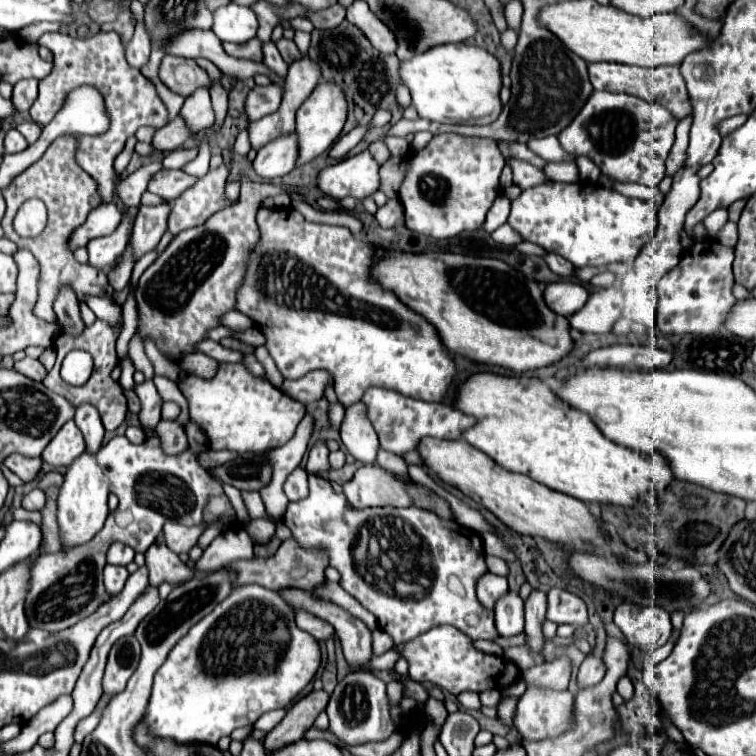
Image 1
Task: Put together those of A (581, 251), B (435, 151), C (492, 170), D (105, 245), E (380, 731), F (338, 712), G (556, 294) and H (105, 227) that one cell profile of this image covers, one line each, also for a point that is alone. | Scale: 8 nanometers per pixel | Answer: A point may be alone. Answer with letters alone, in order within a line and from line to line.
A
B C
D
E F
G
H

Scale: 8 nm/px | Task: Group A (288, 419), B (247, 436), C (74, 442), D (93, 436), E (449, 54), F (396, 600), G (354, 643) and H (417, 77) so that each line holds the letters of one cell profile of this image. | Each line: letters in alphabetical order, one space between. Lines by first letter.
A B
C
D
E H
F
G

